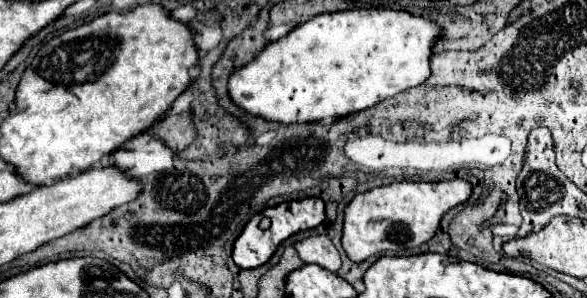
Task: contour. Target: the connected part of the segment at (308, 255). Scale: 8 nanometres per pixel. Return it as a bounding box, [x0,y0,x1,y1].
[295,236,341,272]

